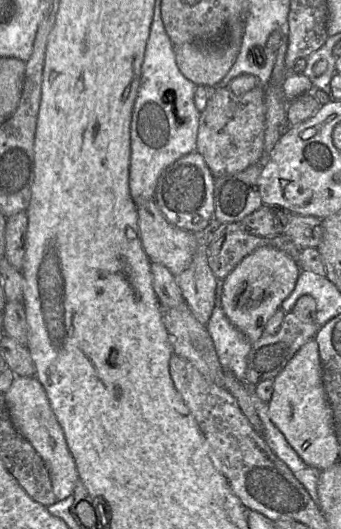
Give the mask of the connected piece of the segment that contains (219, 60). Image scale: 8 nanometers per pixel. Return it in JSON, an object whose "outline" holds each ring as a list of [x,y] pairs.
{"outline":[[[244,21],[229,22],[227,35],[221,44],[214,43],[185,43],[174,47],[176,63],[180,72],[197,86],[216,86],[234,65],[241,49]]]}

